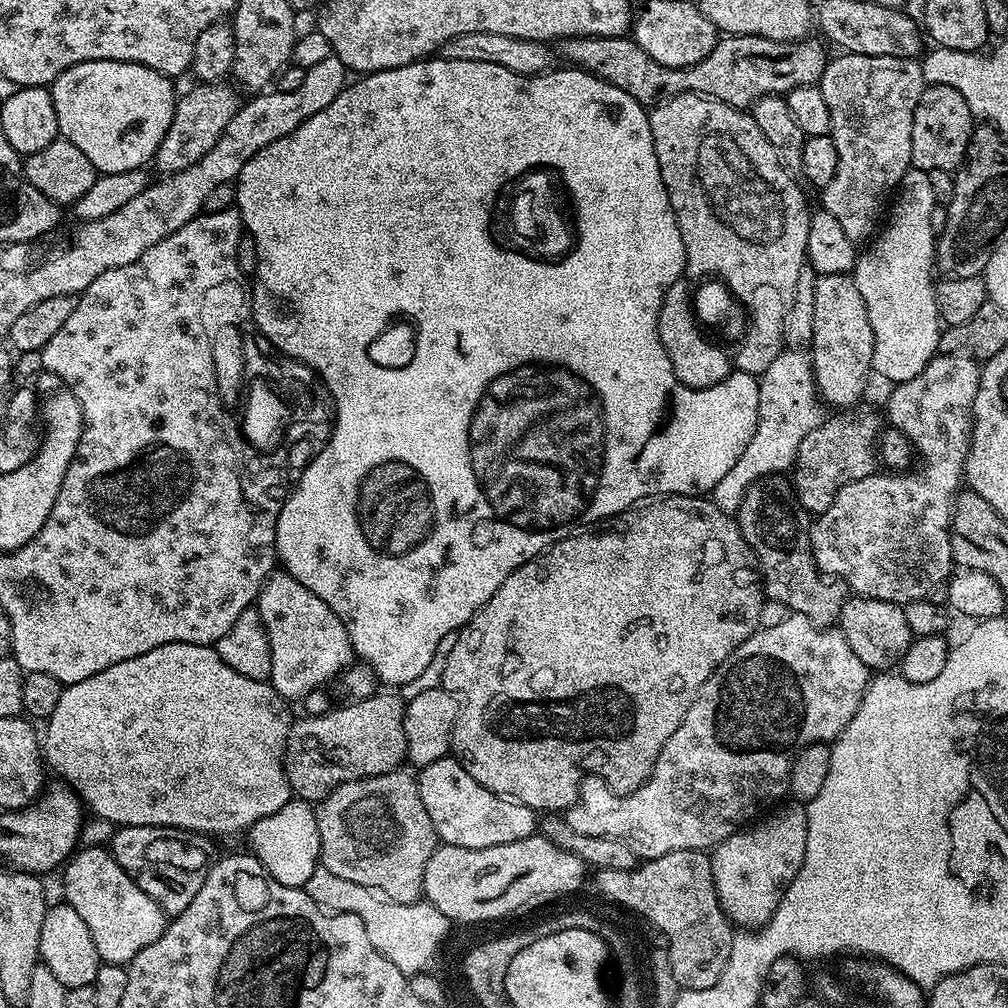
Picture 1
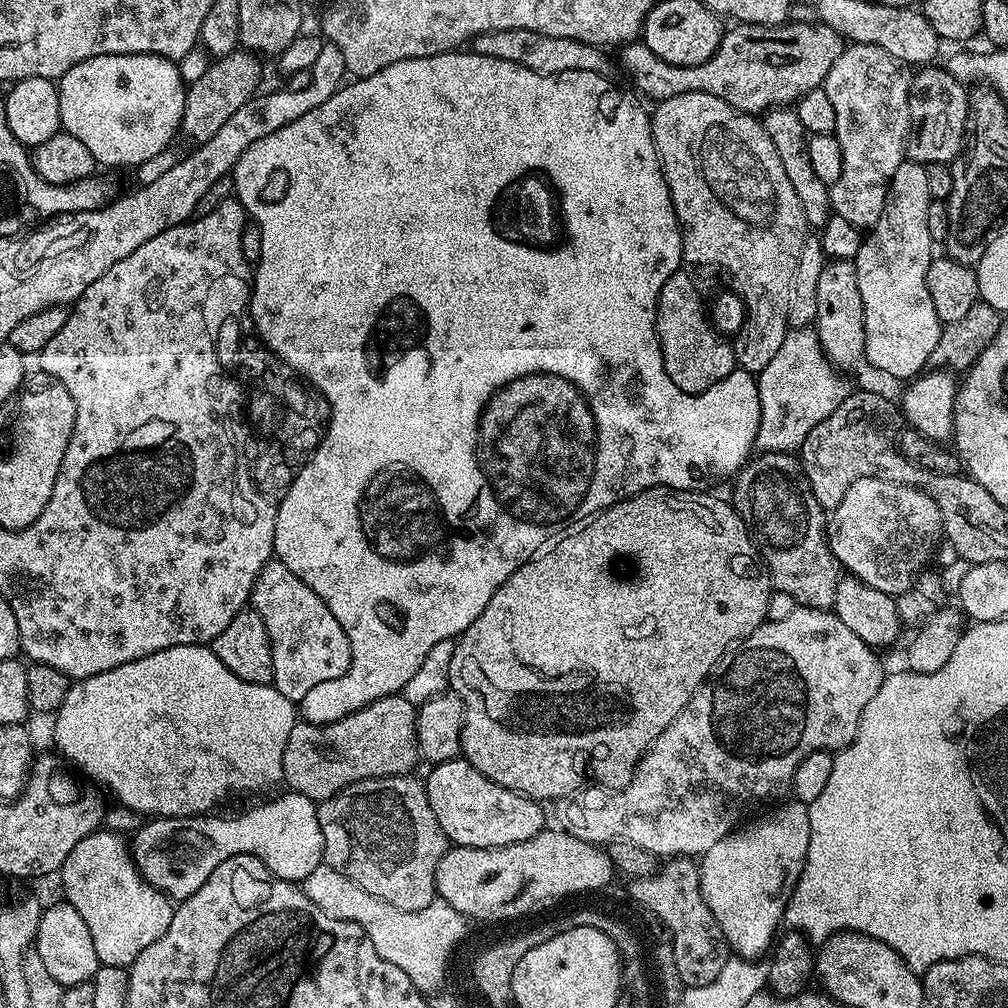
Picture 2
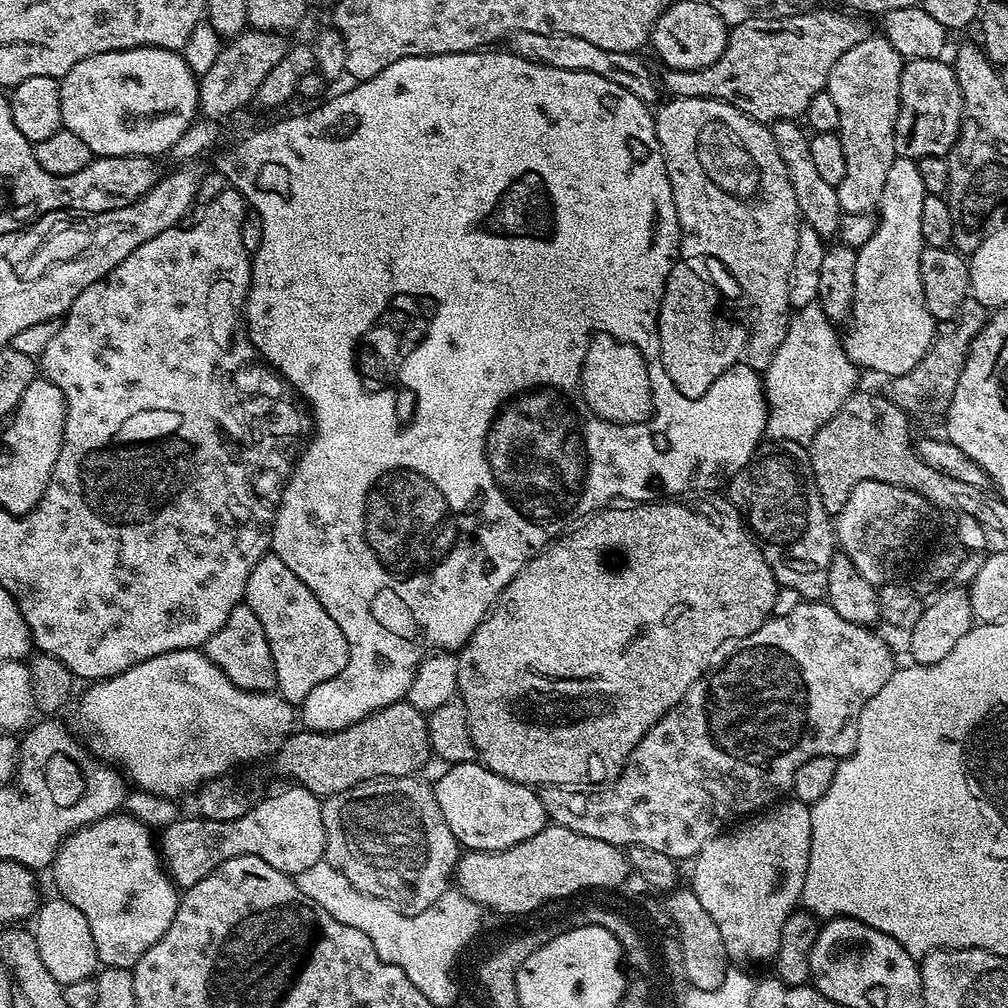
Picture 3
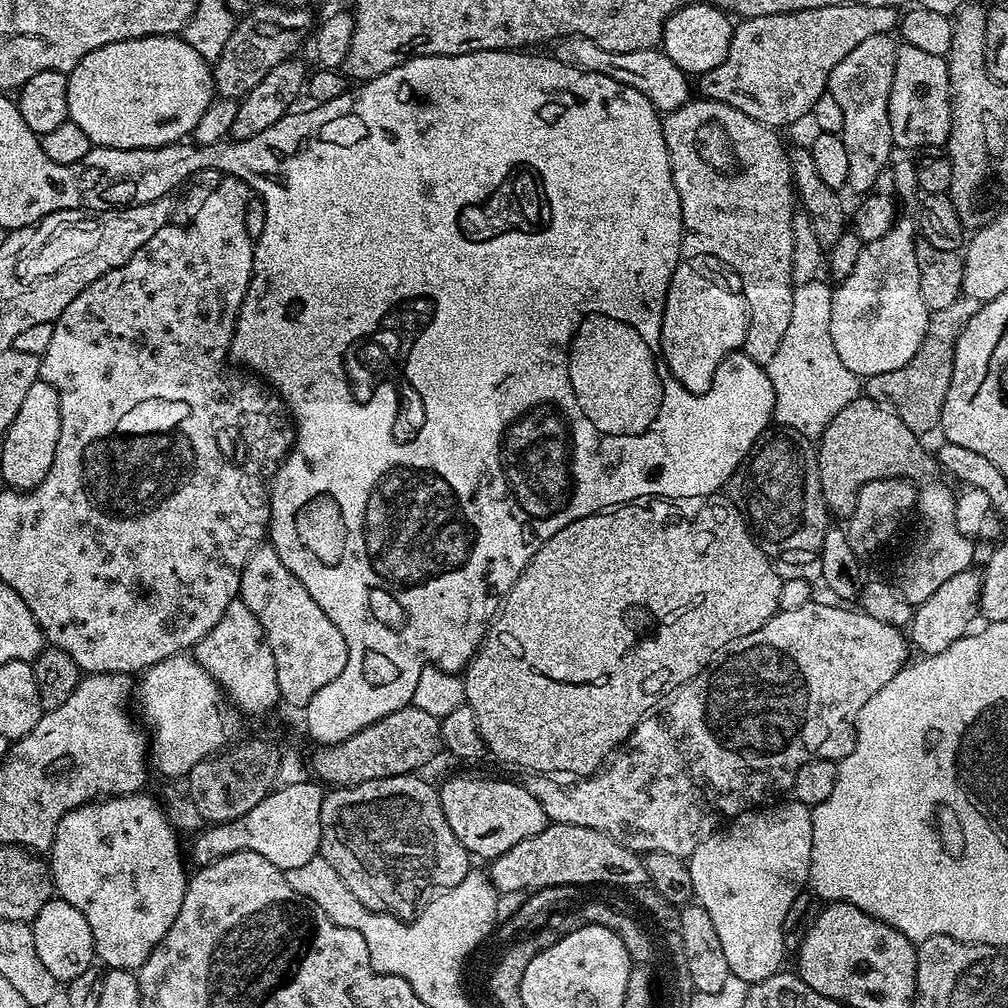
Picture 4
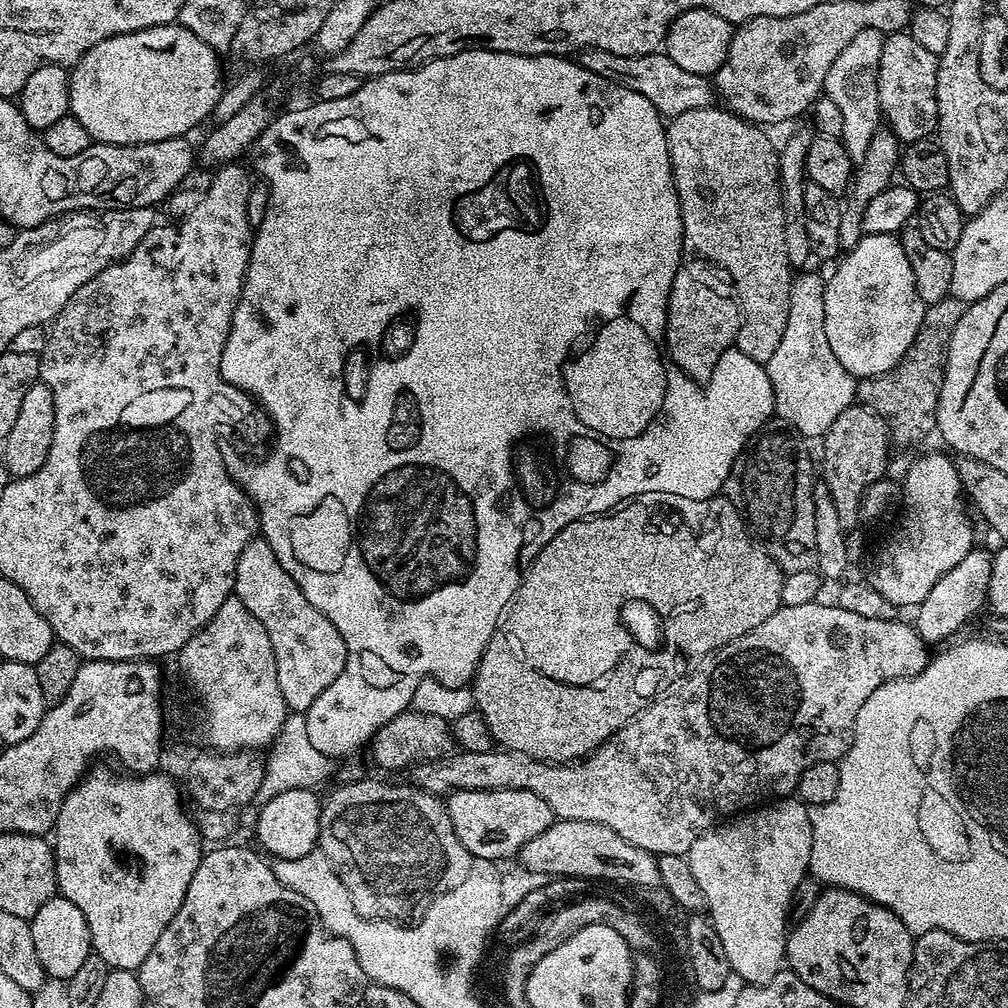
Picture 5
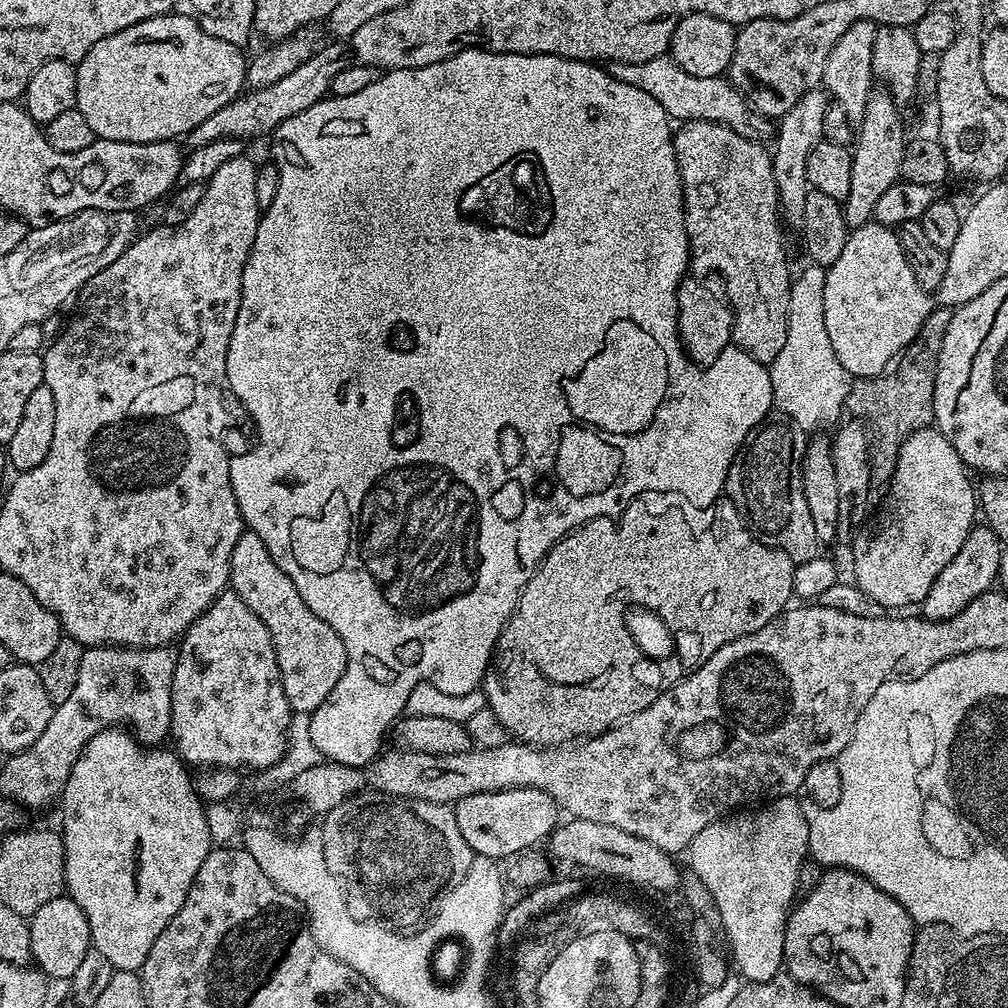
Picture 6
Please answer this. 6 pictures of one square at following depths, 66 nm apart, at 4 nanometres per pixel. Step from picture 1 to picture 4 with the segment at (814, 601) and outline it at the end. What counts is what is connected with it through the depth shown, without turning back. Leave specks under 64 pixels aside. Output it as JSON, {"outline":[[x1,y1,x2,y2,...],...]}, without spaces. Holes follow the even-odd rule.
{"outline":[[779,426,762,433,761,436,753,442,752,449,748,451,748,456,740,463,738,470,734,470,734,474,728,480,726,495,728,499,732,501,732,505,744,514,745,521,752,535,763,545,764,553,775,561,777,565,783,566,783,564,788,563,796,564,799,560,815,561,817,557,819,557,820,551,822,550,822,538,826,538,826,530,830,526,830,513,824,501,822,490,820,489,820,475,818,474,818,466,816,465,816,448,809,437,798,434,797,432,791,432,789,428]]}

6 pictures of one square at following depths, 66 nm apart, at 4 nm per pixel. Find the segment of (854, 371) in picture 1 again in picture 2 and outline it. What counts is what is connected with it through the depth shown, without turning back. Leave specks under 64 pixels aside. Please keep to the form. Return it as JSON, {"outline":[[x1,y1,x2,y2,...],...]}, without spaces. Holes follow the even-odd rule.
{"outline":[[829,259,822,266,822,274,818,274,818,310,814,331,833,368,845,370,864,360,866,330,862,294,858,291,858,274,852,260]]}

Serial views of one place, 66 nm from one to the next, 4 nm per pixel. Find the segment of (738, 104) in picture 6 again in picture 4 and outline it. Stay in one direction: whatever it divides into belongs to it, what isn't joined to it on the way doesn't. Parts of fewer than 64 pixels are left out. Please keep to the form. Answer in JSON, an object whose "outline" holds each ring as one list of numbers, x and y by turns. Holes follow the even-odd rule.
{"outline":[[562,36,551,45,550,52,558,62,581,68,590,74,602,74,606,78,614,78,614,82,622,82,622,86,630,86,638,90,638,94,645,96,661,114,678,110,678,106,688,103,690,99,689,73,674,66,674,62,670,62,670,58,659,47,615,52,614,50,602,50,598,42,590,42,590,38]]}

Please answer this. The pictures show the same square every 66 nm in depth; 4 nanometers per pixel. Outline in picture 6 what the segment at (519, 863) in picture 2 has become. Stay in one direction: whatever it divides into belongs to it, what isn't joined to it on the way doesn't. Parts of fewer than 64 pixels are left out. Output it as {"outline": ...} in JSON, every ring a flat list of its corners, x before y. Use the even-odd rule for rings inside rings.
{"outline":[[572,818,567,822,569,824,561,823,550,837,553,850,566,863,589,868,592,872,601,872,604,876,613,876,616,880,629,880,644,888,657,888,663,894,671,893,681,883,682,872,681,869,676,869,676,864,672,861,675,859,658,846,634,834,626,834,626,830,618,830,618,826,579,818]]}

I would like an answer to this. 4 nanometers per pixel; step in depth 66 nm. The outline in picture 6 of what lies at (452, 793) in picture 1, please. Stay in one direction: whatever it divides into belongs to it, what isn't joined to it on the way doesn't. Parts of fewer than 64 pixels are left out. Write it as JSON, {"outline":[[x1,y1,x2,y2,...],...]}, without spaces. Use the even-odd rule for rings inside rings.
{"outline":[[511,788,501,792,490,794,470,794,470,798,462,798,454,805,454,811,458,818,458,830,462,830,462,838,478,856,489,856,491,860,504,862,507,856,519,857,527,853,539,840,547,841,558,827,558,821,562,816,561,809,552,801,550,794,533,788]]}

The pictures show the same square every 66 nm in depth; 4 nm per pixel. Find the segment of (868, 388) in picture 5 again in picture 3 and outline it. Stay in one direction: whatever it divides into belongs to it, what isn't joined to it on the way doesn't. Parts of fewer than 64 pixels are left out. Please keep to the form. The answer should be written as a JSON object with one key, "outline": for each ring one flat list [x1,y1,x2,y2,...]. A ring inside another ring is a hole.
{"outline":[[967,299,960,307,958,315,950,320,939,321,936,337,932,340,930,350,913,368,901,371,888,384,886,395,896,403,901,412,912,416,928,416,931,412,947,413,948,403,954,394,954,386,958,386,958,378,962,374,962,366,968,357,972,340,984,328,986,309,974,299]]}

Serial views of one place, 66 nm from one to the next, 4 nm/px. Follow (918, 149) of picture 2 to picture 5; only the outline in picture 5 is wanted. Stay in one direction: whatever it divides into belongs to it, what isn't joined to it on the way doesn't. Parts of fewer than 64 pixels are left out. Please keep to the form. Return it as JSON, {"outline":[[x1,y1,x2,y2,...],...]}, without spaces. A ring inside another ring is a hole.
{"outline":[[911,31,889,32,882,46,878,68,878,102,887,127,896,135,901,145,929,139,938,122,938,70,937,53,926,50,913,38]]}

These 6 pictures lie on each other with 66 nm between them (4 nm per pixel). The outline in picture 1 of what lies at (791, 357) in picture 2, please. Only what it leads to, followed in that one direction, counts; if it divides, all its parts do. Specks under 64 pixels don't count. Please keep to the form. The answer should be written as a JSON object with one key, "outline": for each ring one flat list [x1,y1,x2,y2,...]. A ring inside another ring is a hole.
{"outline":[[781,350,778,358,766,366,758,379,758,426,754,430,754,438,746,442,742,458,730,466,722,482,718,482,710,493,712,503,729,514,739,513,742,498,753,482,764,476,787,473,791,469,796,463,796,451,798,446,802,446,802,438,806,438,806,434,818,427,826,416,820,393,816,391,816,379,807,351]]}

